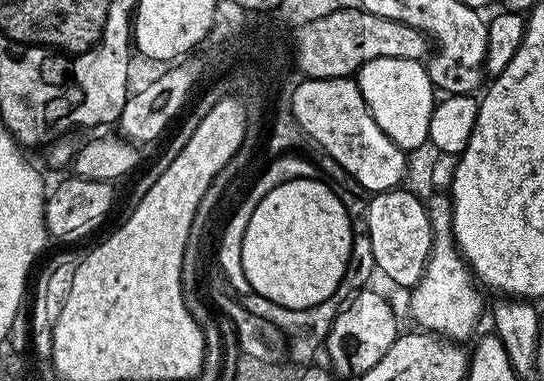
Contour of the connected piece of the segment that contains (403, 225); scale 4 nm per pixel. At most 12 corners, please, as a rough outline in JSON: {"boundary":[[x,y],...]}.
{"boundary":[[403,186],[374,193],[376,266],[410,290],[435,241],[427,205]]}

